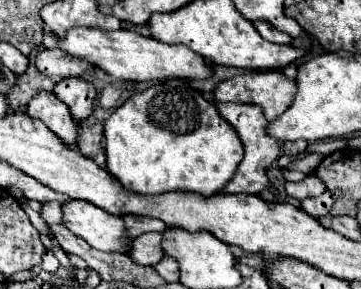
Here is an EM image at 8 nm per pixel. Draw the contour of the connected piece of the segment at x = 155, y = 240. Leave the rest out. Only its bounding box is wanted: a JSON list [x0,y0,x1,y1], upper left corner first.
[128,233,164,265]

